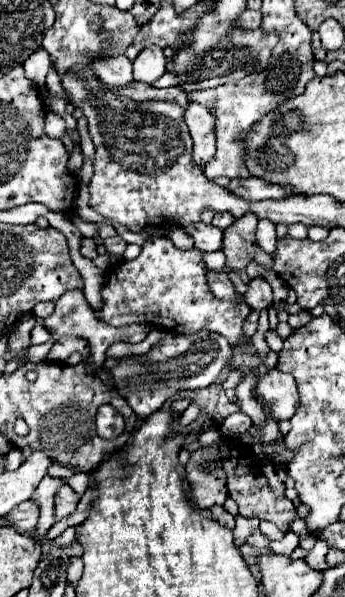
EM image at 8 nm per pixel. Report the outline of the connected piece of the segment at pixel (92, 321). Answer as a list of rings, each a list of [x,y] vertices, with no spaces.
[[[74,288],[70,292],[64,292],[58,302],[56,302],[56,310],[50,318],[44,320],[44,326],[54,334],[54,338],[60,338],[60,336],[80,336],[80,338],[86,338],[88,344],[90,344],[90,350],[94,352],[94,362],[96,364],[102,364],[104,358],[106,358],[106,348],[112,344],[112,342],[118,342],[118,340],[124,340],[124,342],[142,342],[150,330],[148,324],[130,324],[130,326],[122,326],[122,328],[114,328],[106,322],[100,322],[98,316],[94,314],[94,310],[90,308],[90,304],[86,302],[84,298],[84,292],[80,288]]]

